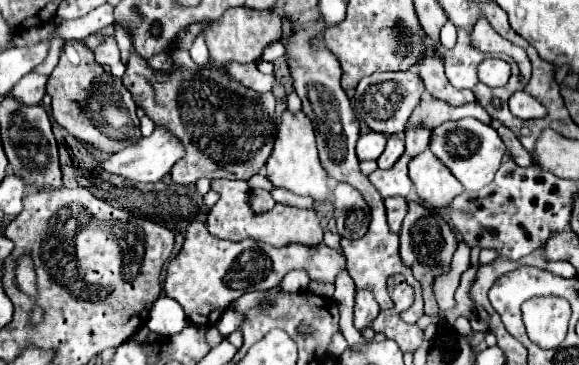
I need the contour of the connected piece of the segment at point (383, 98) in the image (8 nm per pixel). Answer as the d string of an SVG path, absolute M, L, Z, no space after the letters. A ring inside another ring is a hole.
M398 71L398 73L376 73L370 77L364 77L356 89L354 95L354 113L358 113L358 119L362 119L372 131L394 135L398 131L404 131L406 121L414 107L420 103L420 95L424 93L424 81L416 71Z

